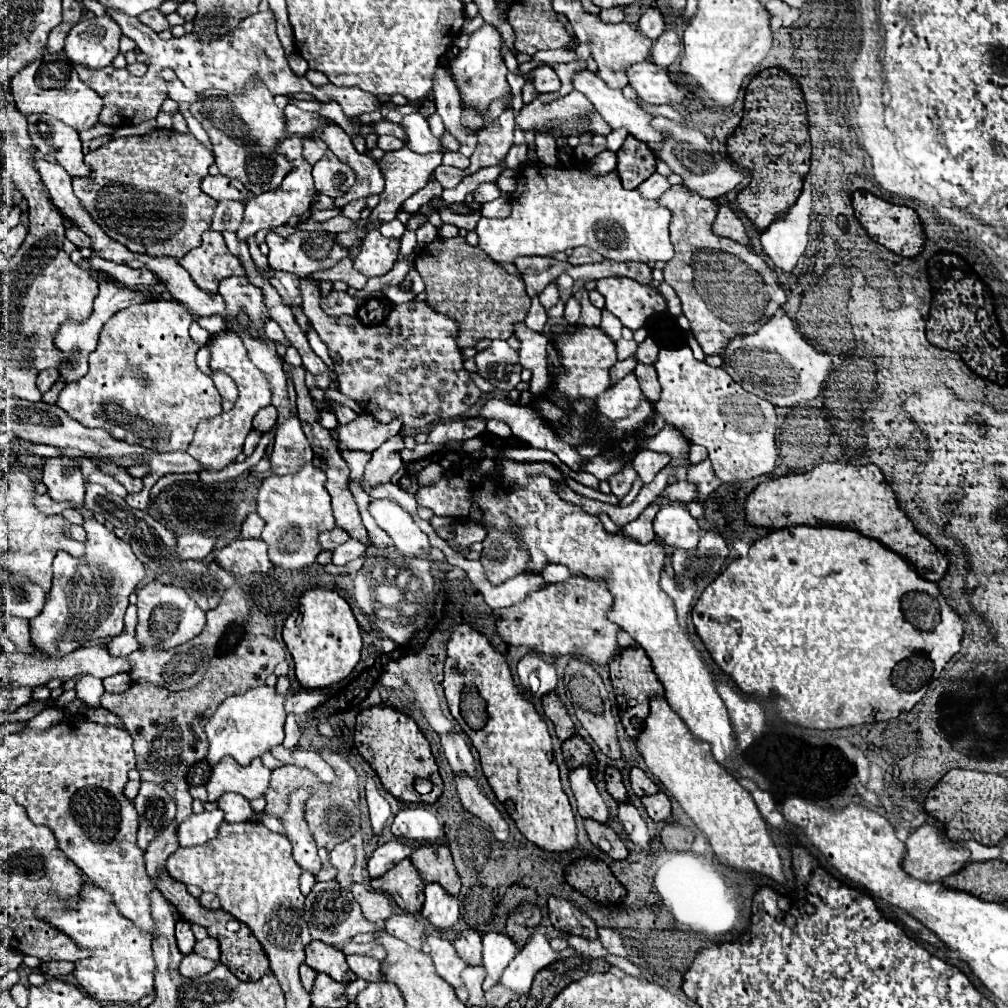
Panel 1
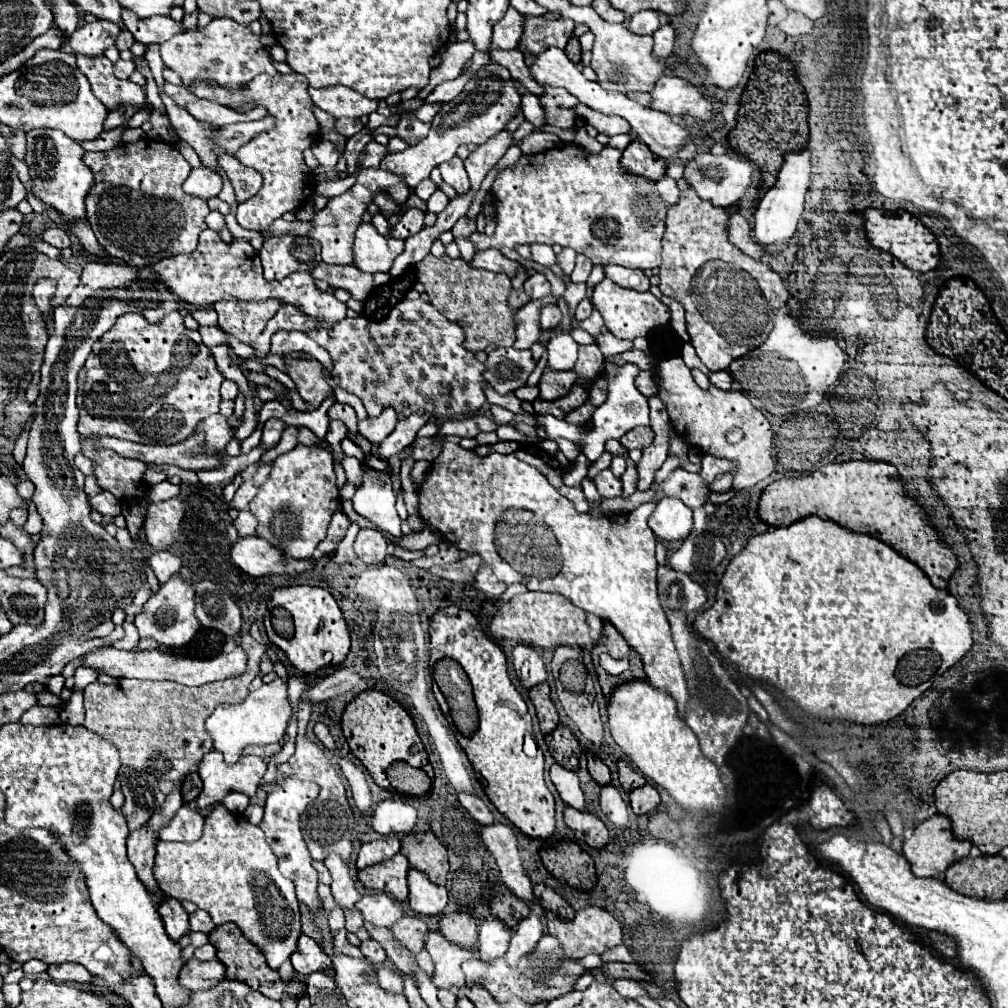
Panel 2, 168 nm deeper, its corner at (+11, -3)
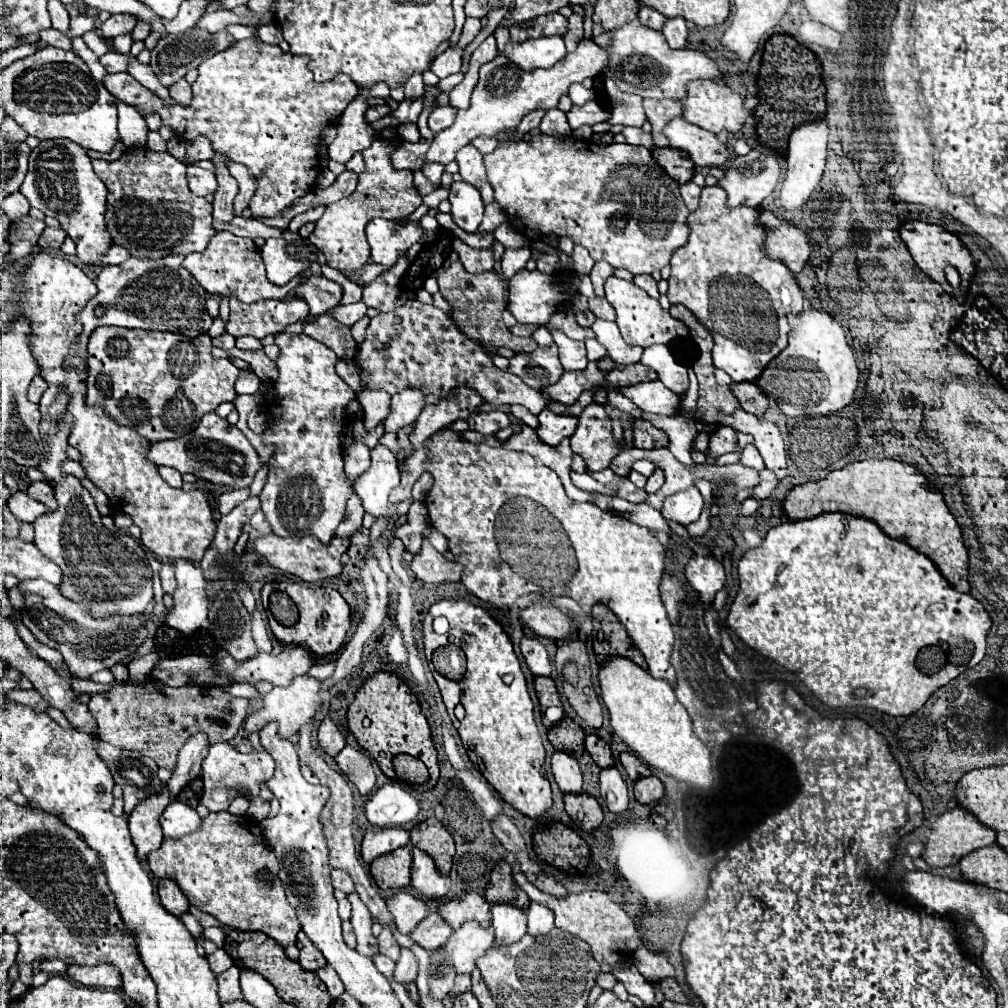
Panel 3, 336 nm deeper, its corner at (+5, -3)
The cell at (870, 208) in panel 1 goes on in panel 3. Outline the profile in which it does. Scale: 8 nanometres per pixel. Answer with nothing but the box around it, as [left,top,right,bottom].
[899,221,975,301]

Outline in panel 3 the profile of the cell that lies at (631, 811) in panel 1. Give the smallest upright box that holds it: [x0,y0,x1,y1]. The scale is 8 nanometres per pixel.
[599,767,629,815]

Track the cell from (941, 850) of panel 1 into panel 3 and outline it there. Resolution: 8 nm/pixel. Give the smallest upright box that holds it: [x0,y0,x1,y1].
[923,807,995,867]

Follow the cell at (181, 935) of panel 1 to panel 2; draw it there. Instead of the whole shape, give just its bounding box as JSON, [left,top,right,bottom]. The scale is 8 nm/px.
[159,897,189,941]

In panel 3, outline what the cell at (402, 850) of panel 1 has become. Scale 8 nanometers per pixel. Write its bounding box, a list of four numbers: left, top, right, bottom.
[361,827,409,863]

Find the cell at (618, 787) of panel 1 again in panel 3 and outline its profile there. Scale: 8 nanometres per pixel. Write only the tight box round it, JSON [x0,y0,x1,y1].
[585,735,613,769]

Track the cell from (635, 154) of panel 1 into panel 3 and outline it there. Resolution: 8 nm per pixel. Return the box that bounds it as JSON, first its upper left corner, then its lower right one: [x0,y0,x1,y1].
[651,147,693,183]

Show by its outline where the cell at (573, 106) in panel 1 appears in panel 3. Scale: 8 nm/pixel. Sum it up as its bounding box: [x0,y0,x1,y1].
[621,127,653,149]

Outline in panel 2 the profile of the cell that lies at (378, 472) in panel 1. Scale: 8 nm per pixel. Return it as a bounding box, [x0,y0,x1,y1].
[379,415,431,459]

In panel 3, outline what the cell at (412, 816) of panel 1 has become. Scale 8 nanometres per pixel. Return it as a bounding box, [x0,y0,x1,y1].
[365,781,419,827]

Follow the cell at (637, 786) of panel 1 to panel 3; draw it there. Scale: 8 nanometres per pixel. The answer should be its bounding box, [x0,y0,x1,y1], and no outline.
[619,751,651,781]

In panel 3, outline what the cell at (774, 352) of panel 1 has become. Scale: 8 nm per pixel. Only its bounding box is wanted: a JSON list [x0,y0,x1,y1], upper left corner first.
[755,309,859,417]

